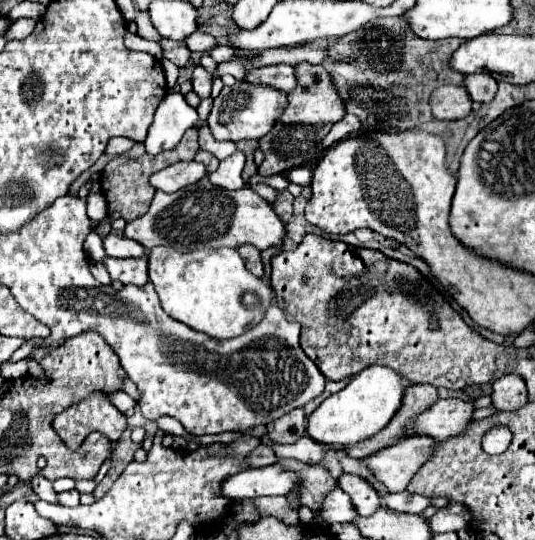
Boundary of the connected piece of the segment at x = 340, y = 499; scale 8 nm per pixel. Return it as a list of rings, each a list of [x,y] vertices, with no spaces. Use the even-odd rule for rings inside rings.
[[[338,487],[328,493],[322,505],[322,517],[326,523],[354,523],[358,513],[354,509],[352,499]]]

